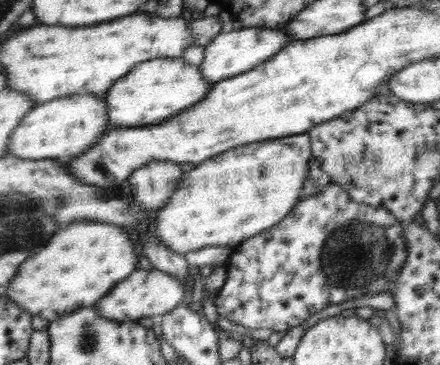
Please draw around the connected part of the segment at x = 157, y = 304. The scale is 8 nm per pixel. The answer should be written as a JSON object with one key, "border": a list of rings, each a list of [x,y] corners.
{"border":[[[152,268],[152,270],[136,270],[126,279],[122,279],[116,287],[106,293],[106,297],[98,299],[94,306],[98,308],[98,314],[102,318],[115,322],[131,322],[141,317],[152,317],[154,315],[164,315],[178,307],[184,297],[184,284],[165,271]]]}

